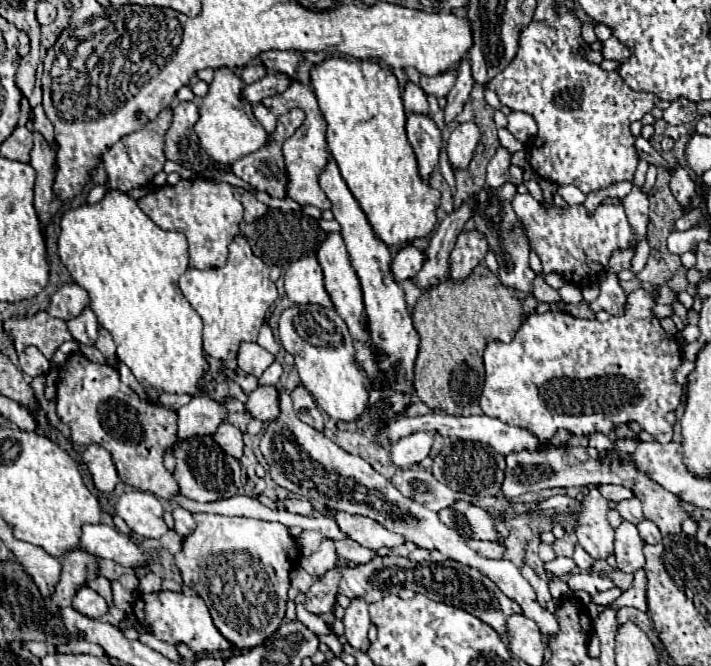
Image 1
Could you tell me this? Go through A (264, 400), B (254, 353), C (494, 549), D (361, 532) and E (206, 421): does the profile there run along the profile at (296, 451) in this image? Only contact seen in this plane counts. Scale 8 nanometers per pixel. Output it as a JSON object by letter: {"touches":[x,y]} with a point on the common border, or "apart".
{"A":{"touches":[278,407]},"B":"apart","C":{"touches":[479,553]},"D":{"touches":[374,520]},"E":"apart"}

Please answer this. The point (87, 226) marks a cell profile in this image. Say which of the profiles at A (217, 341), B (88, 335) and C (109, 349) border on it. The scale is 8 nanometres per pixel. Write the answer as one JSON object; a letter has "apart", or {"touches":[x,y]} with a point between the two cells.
{"A":{"touches":[193,308]},"B":{"touches":[95,315]},"C":{"touches":[113,341]}}

